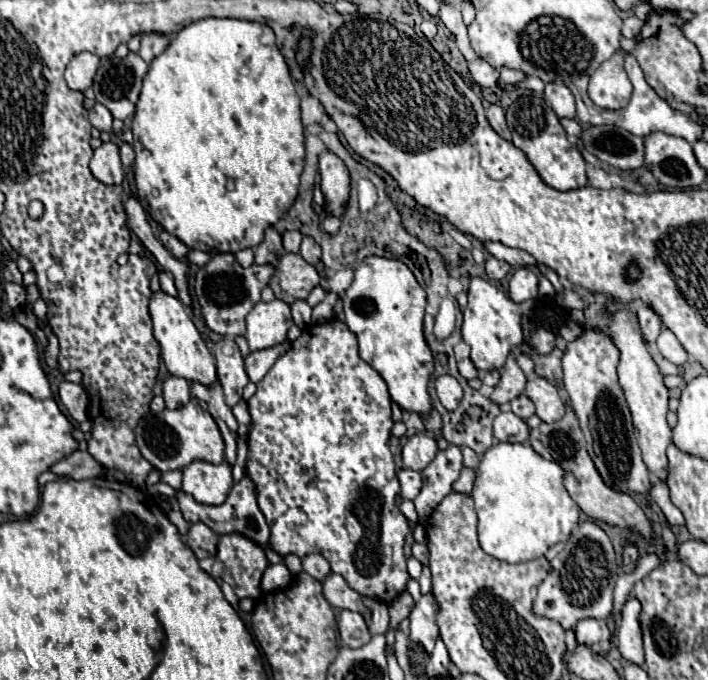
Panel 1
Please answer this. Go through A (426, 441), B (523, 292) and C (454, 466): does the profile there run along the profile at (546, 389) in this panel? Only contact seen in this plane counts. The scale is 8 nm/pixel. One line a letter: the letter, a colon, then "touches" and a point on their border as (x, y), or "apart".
A: apart
B: apart
C: apart

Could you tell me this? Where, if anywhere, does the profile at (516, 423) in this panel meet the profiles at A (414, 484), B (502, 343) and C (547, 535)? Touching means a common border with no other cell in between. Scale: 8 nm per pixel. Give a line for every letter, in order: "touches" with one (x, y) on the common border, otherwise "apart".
A: apart
B: apart
C: touches (511, 442)

